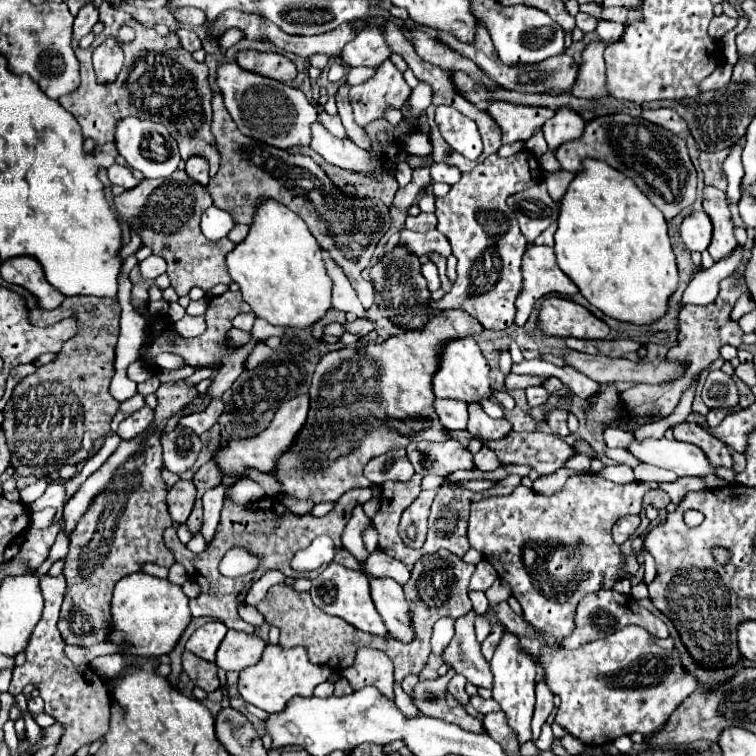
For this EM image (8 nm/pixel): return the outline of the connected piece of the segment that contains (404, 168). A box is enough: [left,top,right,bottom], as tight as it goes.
[395,161,412,187]

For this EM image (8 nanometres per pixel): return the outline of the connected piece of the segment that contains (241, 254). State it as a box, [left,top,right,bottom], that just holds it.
[227,203,333,329]

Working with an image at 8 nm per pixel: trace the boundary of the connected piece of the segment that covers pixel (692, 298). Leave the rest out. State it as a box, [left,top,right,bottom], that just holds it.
[683,247,743,305]

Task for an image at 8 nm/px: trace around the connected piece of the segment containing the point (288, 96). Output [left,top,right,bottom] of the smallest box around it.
[217,63,317,149]

